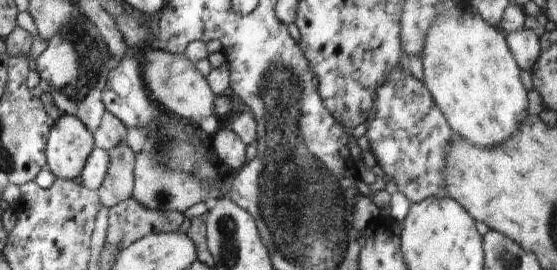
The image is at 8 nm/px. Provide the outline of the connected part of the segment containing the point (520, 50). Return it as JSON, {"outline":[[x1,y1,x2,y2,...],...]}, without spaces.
{"outline":[[524,27,505,36,508,47,522,71,528,71,540,55,539,37]]}

